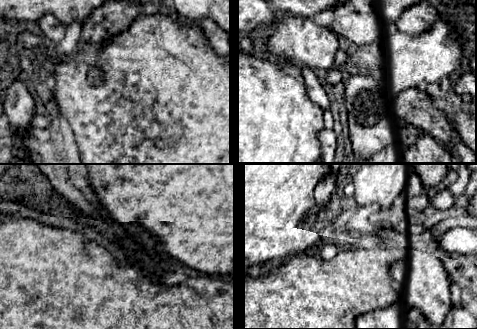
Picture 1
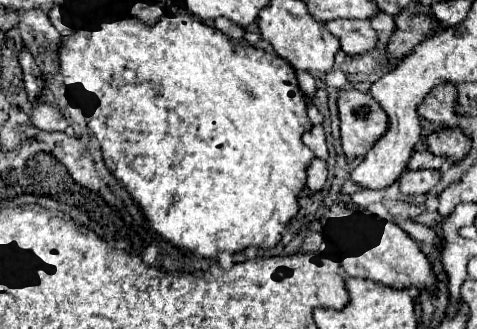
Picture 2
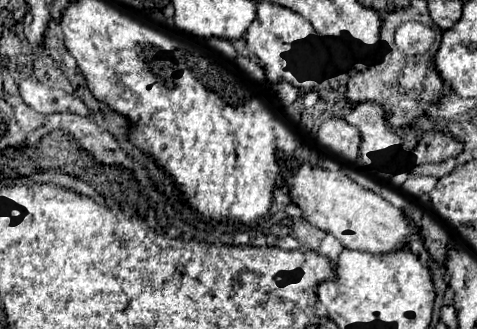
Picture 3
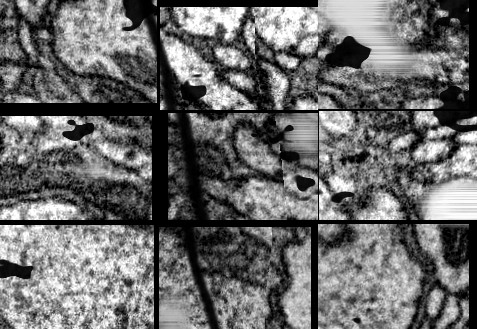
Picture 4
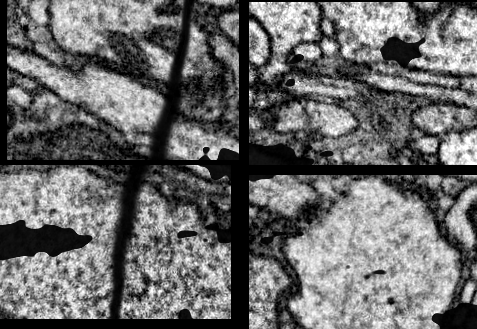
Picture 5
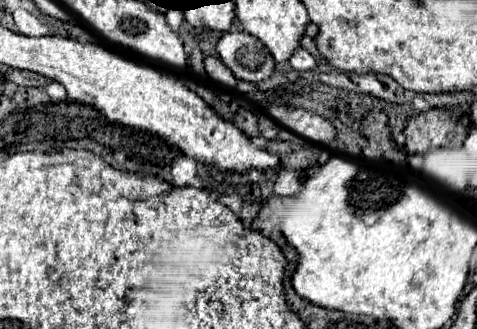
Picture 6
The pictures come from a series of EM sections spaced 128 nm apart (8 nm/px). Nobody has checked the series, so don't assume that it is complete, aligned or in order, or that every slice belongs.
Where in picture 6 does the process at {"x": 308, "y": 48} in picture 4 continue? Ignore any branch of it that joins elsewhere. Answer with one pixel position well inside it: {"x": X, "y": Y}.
{"x": 265, "y": 4}

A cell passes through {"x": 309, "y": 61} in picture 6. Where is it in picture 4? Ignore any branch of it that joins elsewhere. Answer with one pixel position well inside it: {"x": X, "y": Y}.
{"x": 285, "y": 60}

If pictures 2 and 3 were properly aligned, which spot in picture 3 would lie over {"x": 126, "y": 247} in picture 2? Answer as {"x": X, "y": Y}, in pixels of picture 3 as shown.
{"x": 134, "y": 234}

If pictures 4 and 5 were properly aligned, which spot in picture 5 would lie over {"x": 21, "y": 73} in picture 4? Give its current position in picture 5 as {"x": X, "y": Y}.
{"x": 27, "y": 68}

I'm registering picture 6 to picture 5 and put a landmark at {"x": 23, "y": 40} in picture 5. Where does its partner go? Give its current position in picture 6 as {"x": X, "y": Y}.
{"x": 14, "y": 30}

